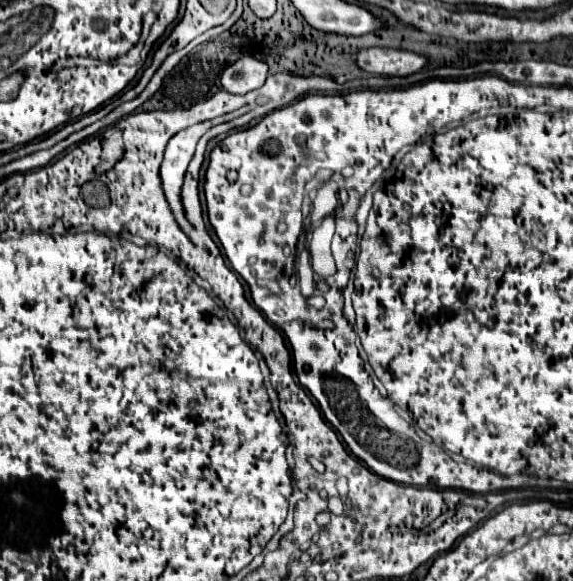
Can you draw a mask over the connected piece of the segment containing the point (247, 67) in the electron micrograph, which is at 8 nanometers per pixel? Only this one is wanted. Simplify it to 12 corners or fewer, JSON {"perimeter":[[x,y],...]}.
{"perimeter":[[245,54],[223,70],[223,88],[247,94],[263,86],[267,62]]}

